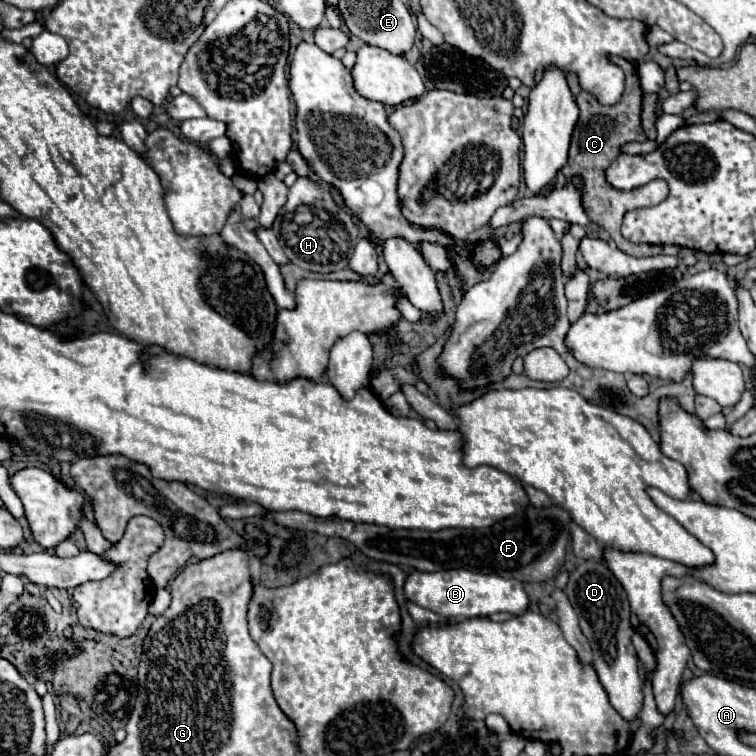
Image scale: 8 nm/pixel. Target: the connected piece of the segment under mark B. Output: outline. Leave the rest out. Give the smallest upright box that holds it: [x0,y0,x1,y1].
[404,569,528,617]

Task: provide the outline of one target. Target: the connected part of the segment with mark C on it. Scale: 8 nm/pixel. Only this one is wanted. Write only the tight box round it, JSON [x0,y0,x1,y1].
[562,57,666,257]

